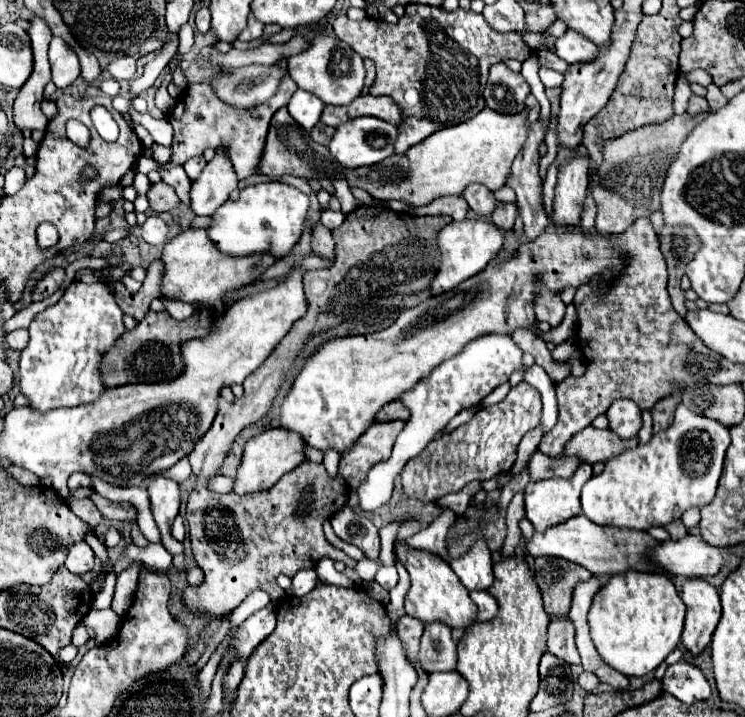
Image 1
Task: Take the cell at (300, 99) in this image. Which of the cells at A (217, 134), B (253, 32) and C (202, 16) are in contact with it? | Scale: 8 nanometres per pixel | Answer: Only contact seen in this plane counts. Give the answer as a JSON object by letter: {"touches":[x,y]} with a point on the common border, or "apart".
{"A":{"touches":[290,97]},"B":"apart","C":"apart"}

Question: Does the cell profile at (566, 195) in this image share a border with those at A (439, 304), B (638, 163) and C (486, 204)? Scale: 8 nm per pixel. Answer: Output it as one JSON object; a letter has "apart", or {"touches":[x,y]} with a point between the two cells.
{"A":{"touches":[563,225]},"B":{"touches":[589,180]},"C":"apart"}

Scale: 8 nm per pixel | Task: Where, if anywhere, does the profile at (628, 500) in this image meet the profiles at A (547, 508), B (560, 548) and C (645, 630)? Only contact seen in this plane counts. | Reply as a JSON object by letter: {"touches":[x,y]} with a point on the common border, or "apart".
{"A":{"touches":[580,492]},"B":{"touches":[603,525]},"C":"apart"}

